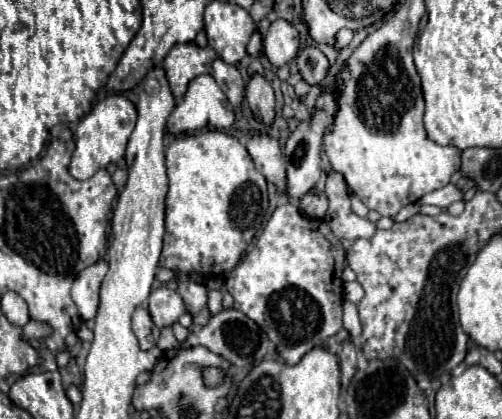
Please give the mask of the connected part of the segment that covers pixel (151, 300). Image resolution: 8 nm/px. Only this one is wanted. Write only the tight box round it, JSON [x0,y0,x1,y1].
[148,287,184,329]

